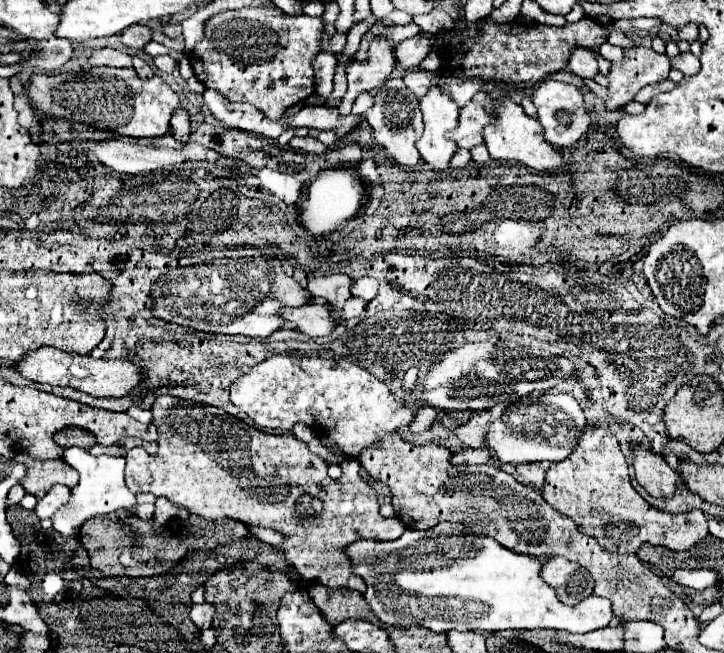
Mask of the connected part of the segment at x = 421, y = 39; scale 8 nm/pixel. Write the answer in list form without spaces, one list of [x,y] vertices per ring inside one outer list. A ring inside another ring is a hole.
[[[422,32],[394,46],[394,58],[404,70],[418,68],[420,62],[428,56],[428,52],[430,52],[430,42],[428,42],[428,36]]]

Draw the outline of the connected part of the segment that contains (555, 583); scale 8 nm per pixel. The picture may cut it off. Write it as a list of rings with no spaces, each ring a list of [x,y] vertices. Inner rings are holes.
[[[560,556],[542,566],[542,580],[552,586],[558,594],[558,600],[568,606],[576,606],[588,598],[594,588],[594,580],[586,568]]]

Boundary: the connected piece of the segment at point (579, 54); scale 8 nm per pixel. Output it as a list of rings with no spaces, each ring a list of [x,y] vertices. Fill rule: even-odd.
[[[574,48],[572,50],[572,56],[570,56],[566,70],[580,76],[580,78],[590,78],[590,80],[594,80],[596,74],[600,72],[598,62],[594,58],[594,52],[586,50],[586,48]]]

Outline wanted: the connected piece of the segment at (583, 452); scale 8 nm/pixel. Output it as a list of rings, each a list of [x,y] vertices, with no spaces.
[[[586,428],[570,458],[552,462],[544,476],[544,500],[562,516],[572,518],[586,536],[592,536],[608,552],[636,552],[642,544],[670,550],[690,550],[708,536],[702,510],[666,514],[652,508],[630,484],[628,464],[614,434],[602,428]]]

